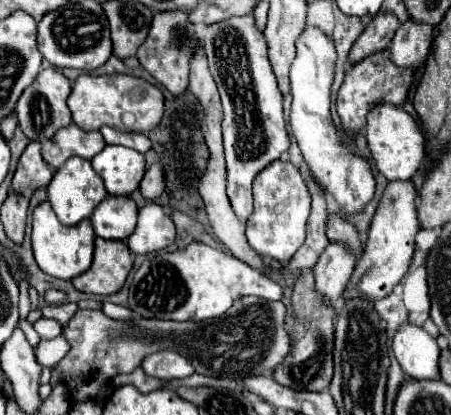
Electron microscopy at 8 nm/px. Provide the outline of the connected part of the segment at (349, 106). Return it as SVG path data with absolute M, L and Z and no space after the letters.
M389 51L373 53L365 57L363 61L355 63L347 75L345 81L337 93L337 113L341 119L341 127L347 131L347 135L357 137L357 133L365 127L365 117L377 103L393 103L393 105L403 105L409 93L409 85L413 81L413 73L409 69L399 69L397 65L391 63Z

